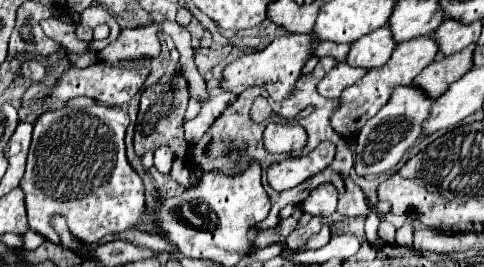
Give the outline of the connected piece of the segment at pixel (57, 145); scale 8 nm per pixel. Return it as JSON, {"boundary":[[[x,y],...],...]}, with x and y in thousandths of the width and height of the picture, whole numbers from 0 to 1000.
{"boundary":[[[192,390],[184,404],[122,404],[89,419],[68,479],[68,524],[56,584],[56,637],[39,689],[52,727],[52,772],[60,801],[60,854],[85,876],[110,914],[126,914],[122,876],[105,846],[110,809],[134,809],[147,884],[163,906],[205,906],[221,876],[279,854],[287,801],[300,787],[300,704],[283,644],[267,622],[258,584],[258,487],[267,472],[267,427],[254,404],[229,404]]]}

